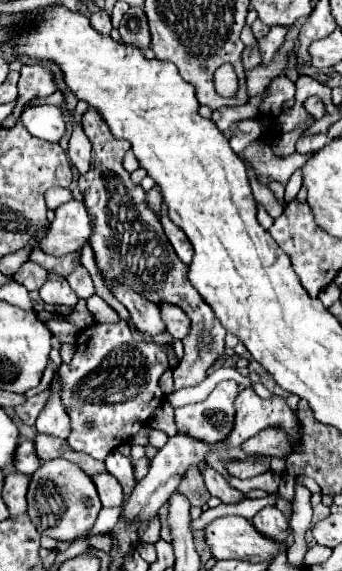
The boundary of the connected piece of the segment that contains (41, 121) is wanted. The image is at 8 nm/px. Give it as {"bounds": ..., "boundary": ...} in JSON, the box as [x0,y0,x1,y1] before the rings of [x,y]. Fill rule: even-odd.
{"bounds":[20,105,66,141],"boundary":[[[50,105],[24,107],[20,121],[22,121],[22,125],[26,125],[26,129],[34,137],[40,137],[46,141],[58,141],[66,131],[62,109],[56,109]]]}

